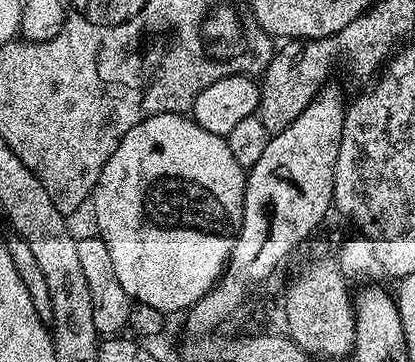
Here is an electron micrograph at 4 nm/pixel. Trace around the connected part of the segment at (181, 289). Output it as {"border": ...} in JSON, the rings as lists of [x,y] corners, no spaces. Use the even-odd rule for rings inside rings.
{"border":[[[156,114],[131,128],[121,137],[121,143],[115,148],[115,152],[107,160],[107,164],[101,169],[101,175],[91,195],[91,207],[97,217],[96,233],[107,244],[107,252],[111,252],[111,261],[115,263],[115,276],[119,276],[119,284],[123,284],[123,292],[133,302],[151,304],[151,308],[159,308],[166,312],[172,310],[188,311],[209,290],[213,283],[221,277],[225,267],[229,264],[229,257],[233,251],[233,242],[237,238],[237,230],[243,220],[243,200],[245,199],[246,167],[231,156],[231,148],[228,141],[222,135],[215,132],[207,132],[200,124],[193,121],[192,117],[185,114]]]}

